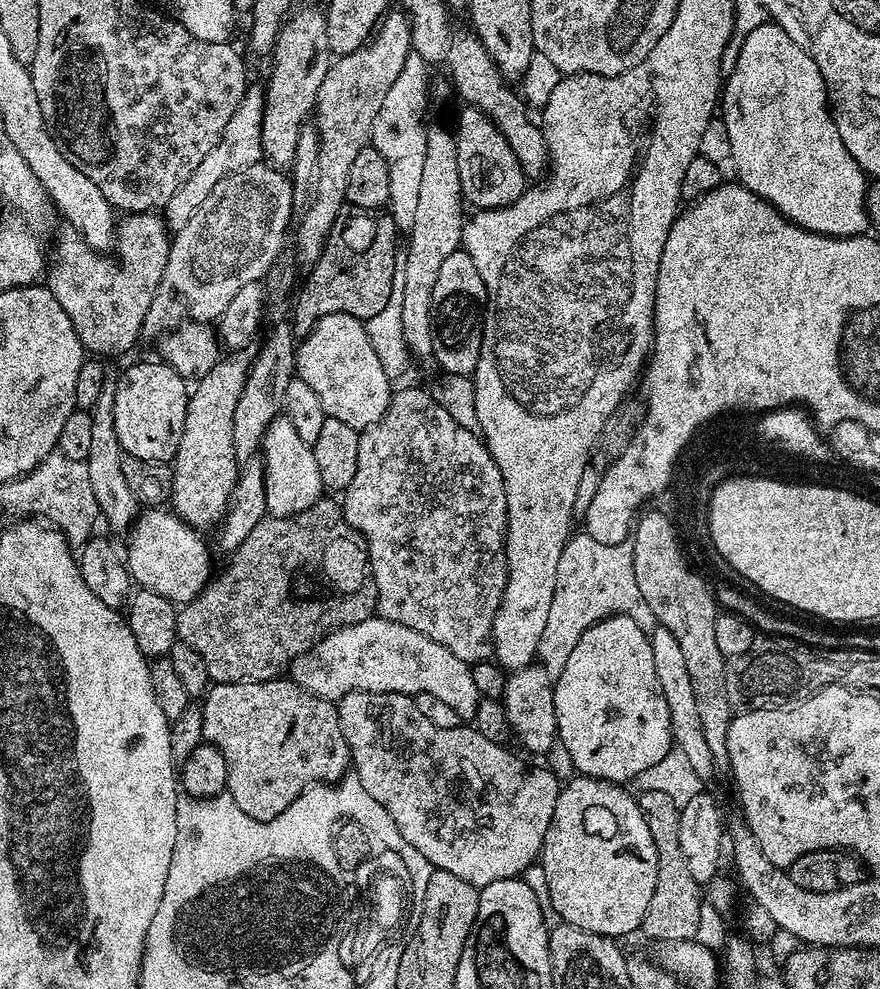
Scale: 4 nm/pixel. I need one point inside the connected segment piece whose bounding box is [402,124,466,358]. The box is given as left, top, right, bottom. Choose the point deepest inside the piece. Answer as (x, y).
(438, 231)

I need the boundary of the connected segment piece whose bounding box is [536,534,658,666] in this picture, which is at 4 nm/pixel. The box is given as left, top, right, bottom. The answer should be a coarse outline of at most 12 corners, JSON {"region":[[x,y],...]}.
{"region":[[573,534],[536,655],[563,666],[599,620],[651,633],[631,543]]}

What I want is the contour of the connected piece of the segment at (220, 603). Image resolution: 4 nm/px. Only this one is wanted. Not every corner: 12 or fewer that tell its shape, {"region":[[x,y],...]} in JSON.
{"region":[[322,498],[265,516],[176,614],[217,684],[266,682],[376,612]]}

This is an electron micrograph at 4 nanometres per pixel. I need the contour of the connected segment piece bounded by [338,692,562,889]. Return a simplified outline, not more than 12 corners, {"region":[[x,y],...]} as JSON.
{"region":[[413,697],[338,701],[351,767],[433,869],[537,863],[561,781]]}

